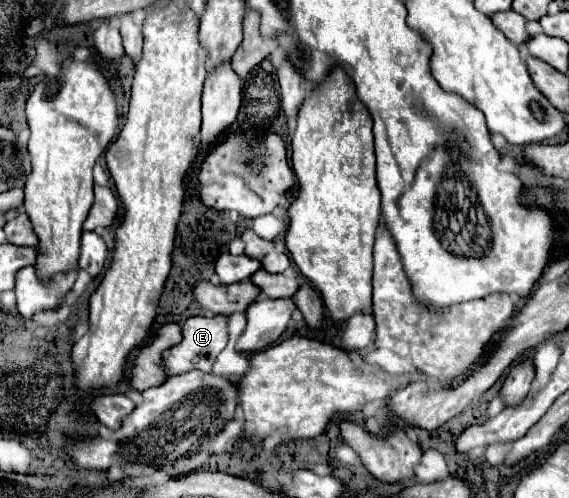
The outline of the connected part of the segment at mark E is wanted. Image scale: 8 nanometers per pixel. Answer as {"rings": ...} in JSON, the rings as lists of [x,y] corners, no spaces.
{"rings":[[[216,315],[216,317],[190,317],[182,323],[182,341],[178,345],[172,345],[164,353],[164,371],[166,377],[174,377],[192,369],[210,373],[212,365],[218,357],[218,353],[226,347],[228,343],[228,333],[226,333],[226,319]]]}

